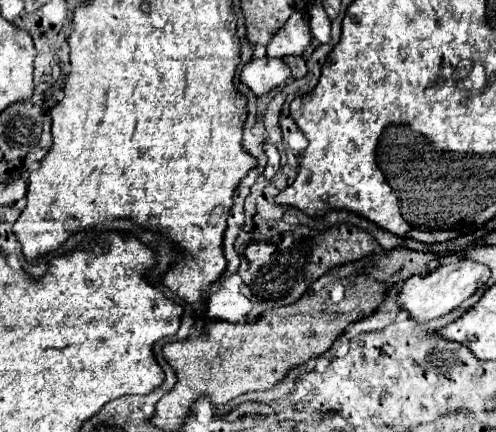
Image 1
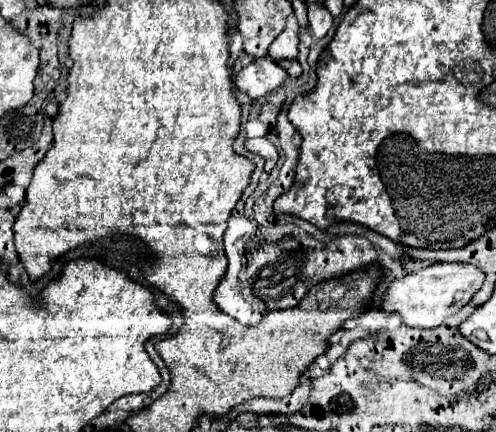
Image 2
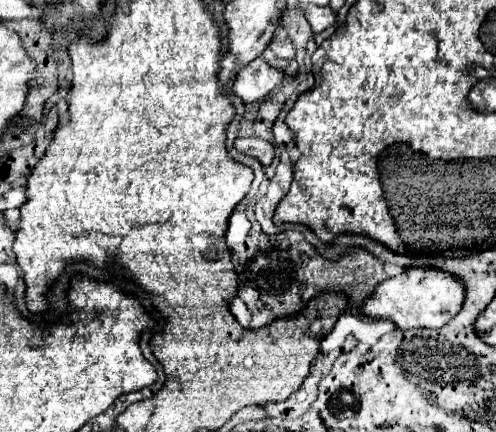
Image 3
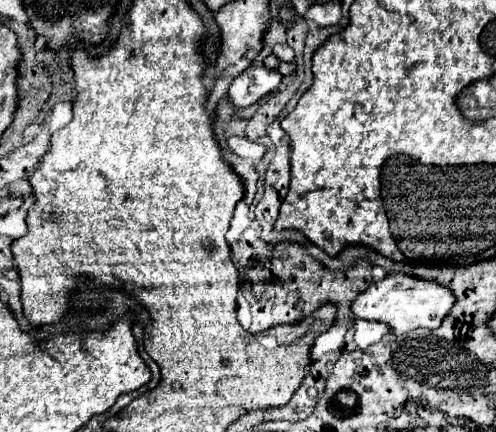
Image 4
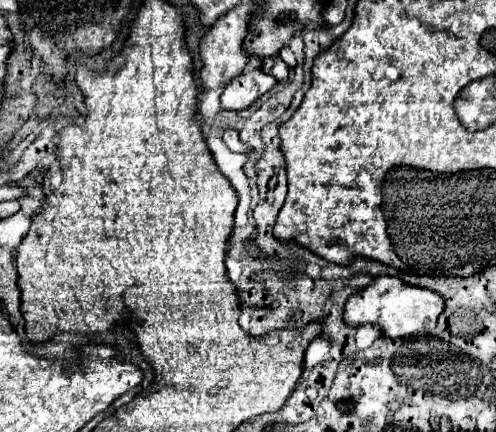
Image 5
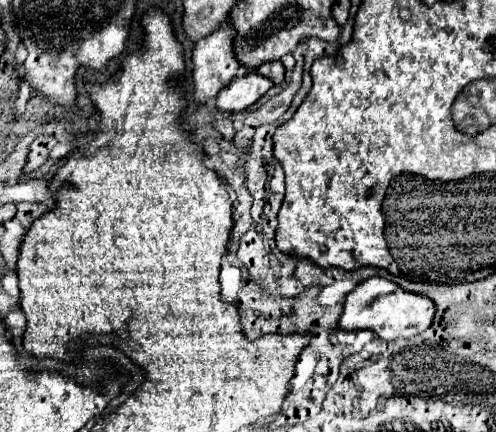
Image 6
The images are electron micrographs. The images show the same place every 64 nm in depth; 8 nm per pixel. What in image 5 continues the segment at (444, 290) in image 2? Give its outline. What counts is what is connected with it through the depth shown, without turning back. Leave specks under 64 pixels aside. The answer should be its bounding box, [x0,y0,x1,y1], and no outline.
[344,276,442,338]

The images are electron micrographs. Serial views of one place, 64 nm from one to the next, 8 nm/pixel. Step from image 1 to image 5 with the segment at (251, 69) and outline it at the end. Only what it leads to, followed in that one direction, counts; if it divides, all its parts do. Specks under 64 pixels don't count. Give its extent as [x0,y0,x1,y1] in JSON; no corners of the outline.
[220,70,278,110]

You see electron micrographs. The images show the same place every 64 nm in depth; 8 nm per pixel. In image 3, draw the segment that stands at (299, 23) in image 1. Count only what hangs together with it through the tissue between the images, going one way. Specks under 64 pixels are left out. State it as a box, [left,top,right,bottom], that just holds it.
[270,40,294,60]

